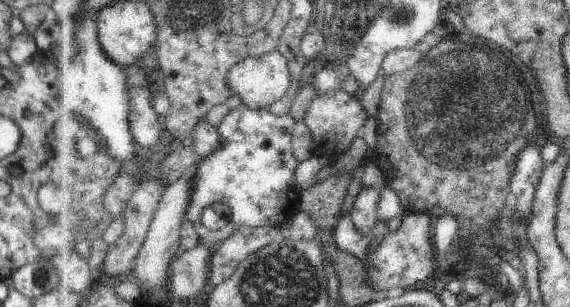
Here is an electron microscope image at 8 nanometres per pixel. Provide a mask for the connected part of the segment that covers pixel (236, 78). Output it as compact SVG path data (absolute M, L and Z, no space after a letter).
M280 51L264 54L260 57L249 57L235 65L230 72L230 87L234 95L242 99L242 104L258 111L269 109L281 100L292 85L292 72L289 59Z

